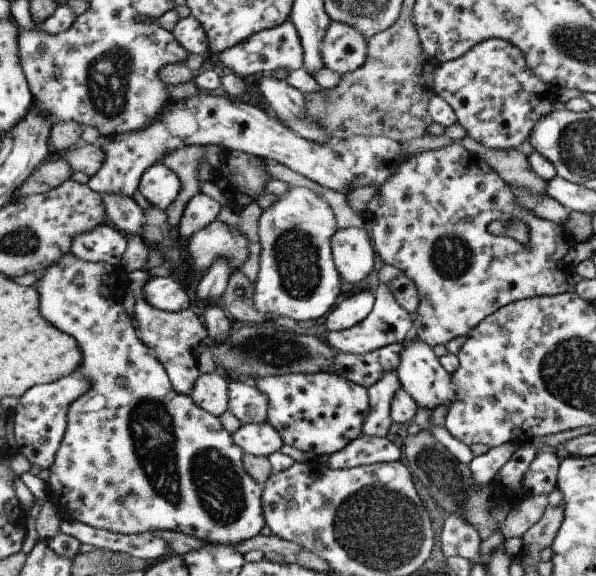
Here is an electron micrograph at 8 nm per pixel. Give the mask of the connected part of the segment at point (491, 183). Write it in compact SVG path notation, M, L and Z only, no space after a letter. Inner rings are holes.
M454 142L453 144L444 146L443 148L440 148L439 150L432 150L432 151L427 151L426 153L421 153L418 155L413 155L413 156L407 156L405 157L404 163L399 165L399 168L397 169L397 172L393 174L391 178L388 178L380 187L378 187L376 195L369 201L368 207L367 207L367 218L369 221L368 224L368 231L370 232L371 236L371 241L373 242L373 250L378 253L381 257L381 261L384 264L388 265L394 265L394 267L397 267L400 269L402 274L406 274L413 282L414 285L416 286L416 289L418 290L419 293L419 304L418 307L416 308L415 315L413 318L413 323L414 323L414 329L417 331L417 337L418 339L422 340L424 343L427 343L429 346L434 347L434 345L446 345L448 341L451 339L454 339L454 337L458 337L459 335L469 335L472 333L472 330L483 320L486 319L489 315L492 315L495 311L498 311L501 307L505 307L505 305L508 305L509 303L518 301L518 300L523 300L526 298L533 298L533 297L544 297L544 296L555 296L558 294L561 294L562 292L572 292L573 287L568 285L566 283L566 275L572 274L572 271L574 271L574 267L570 265L566 265L564 262L564 256L570 251L570 248L573 248L576 244L575 239L573 238L572 234L567 230L564 229L561 225L556 225L555 223L552 223L551 221L548 220L543 220L540 219L538 216L530 212L528 209L523 208L522 206L519 206L517 204L516 198L514 195L512 195L512 189L511 187L496 173L496 171L491 169L491 166L488 166L486 163L483 163L480 159L472 157L471 154L468 153L464 149L464 147L460 144L457 144ZM501 218L502 221L508 222L511 219L520 219L520 221L525 222L526 225L528 226L529 229L529 234L530 234L530 247L526 248L524 245L522 245L520 242L514 240L514 238L511 238L509 236L498 236L498 235L493 235L492 233L488 232L488 224L491 221L498 221Z

